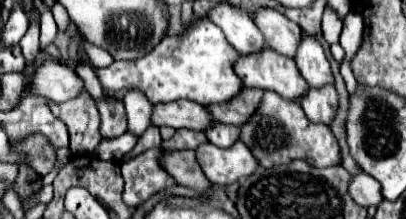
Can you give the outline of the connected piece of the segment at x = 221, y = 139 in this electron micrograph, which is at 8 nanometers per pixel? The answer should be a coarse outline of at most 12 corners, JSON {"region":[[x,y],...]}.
{"region":[[216,124],[206,138],[218,148],[230,148],[238,140],[238,128]]}

